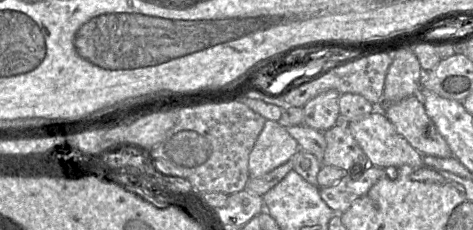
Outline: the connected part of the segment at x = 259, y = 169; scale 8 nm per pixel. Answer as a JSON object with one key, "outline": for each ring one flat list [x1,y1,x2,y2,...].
{"outline":[[266,120,248,160,250,178,259,178,289,161,299,150,298,142,279,121]]}

